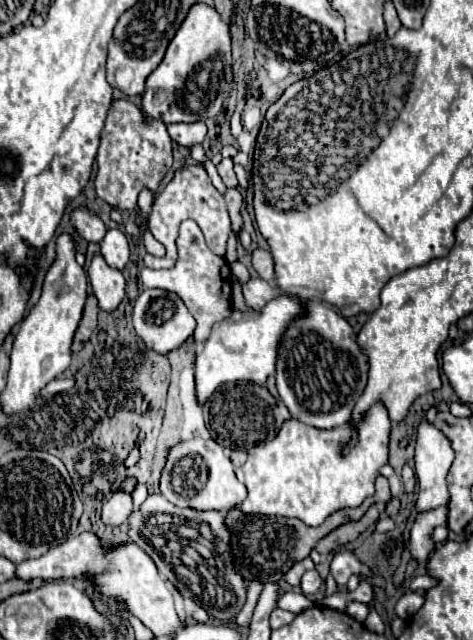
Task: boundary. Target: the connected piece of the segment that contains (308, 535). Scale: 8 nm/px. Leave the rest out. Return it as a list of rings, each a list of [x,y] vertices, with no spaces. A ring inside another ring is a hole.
[[[378,475],[378,479],[376,479],[376,495],[366,499],[366,503],[356,507],[356,509],[344,509],[344,511],[332,513],[318,527],[308,527],[300,519],[244,515],[238,509],[230,509],[224,515],[224,523],[228,525],[230,535],[232,535],[232,551],[234,551],[234,559],[236,559],[236,571],[240,571],[240,575],[244,575],[246,583],[250,583],[254,579],[262,581],[262,583],[278,583],[284,577],[284,569],[290,569],[296,561],[308,557],[310,551],[314,549],[314,545],[324,535],[328,535],[332,529],[336,529],[336,527],[340,527],[342,523],[348,523],[348,521],[358,521],[372,503],[388,501],[390,499],[390,487],[388,487],[386,481],[388,481],[386,477]]]

